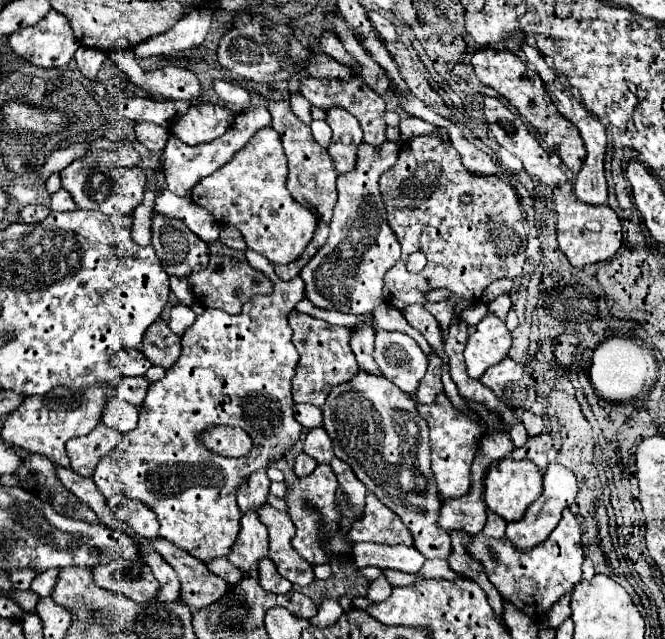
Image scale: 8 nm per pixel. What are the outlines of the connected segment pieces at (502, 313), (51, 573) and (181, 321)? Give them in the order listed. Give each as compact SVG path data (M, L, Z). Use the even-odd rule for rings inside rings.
M498 296L498 298L494 298L494 300L488 304L490 312L492 312L492 314L496 314L498 318L502 318L502 320L506 318L506 314L508 314L510 306L512 306L512 302L510 302L510 298L508 298L508 296Z
M55 568L38 574L38 576L32 580L30 590L36 592L36 594L40 594L41 597L50 596L57 583L58 574L59 569Z
M176 304L176 306L170 310L170 322L168 322L168 326L172 328L174 334L182 336L184 330L186 330L194 320L196 320L196 314L194 314L188 306Z

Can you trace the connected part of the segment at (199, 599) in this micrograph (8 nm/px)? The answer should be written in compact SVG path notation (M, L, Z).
M160 536L152 540L152 546L156 548L158 554L166 552L164 560L176 570L178 580L182 584L180 600L184 604L194 606L194 608L206 608L218 602L226 592L230 592L228 582L210 574L206 564L202 564L188 552L182 552L180 548L172 546L166 540L160 540Z

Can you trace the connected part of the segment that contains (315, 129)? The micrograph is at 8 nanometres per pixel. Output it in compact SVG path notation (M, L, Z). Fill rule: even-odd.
M312 120L310 128L312 128L312 134L314 134L314 140L316 140L322 148L328 148L330 138L332 138L332 132L330 132L330 126L326 124L326 120Z

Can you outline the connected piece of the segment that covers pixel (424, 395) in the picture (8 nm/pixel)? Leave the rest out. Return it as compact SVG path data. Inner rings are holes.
M428 354L428 372L422 378L422 384L418 386L416 392L418 404L432 404L436 400L436 394L444 390L440 382L440 372L442 372L442 360L436 354Z

